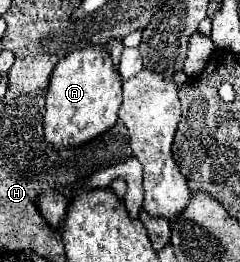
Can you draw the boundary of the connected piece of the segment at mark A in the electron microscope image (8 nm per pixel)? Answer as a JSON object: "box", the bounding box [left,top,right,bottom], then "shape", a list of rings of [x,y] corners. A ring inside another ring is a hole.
{"box":[43,47,121,149],"shape":[[[85,47],[69,53],[55,67],[47,91],[47,111],[43,117],[45,141],[53,149],[79,147],[93,141],[117,123],[121,103],[121,77],[115,73],[111,55],[101,47]]]}

